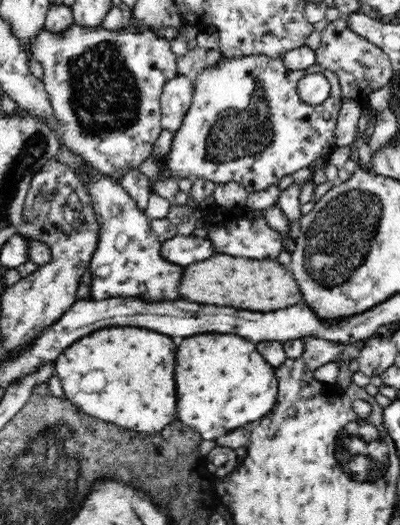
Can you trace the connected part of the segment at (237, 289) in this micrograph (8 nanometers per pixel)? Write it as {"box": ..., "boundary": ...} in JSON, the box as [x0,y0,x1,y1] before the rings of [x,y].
{"box":[178,253,303,312],"boundary":[[[219,253],[184,268],[178,292],[200,304],[234,306],[251,312],[275,312],[303,303],[302,291],[292,272],[277,260],[250,260]]]}

